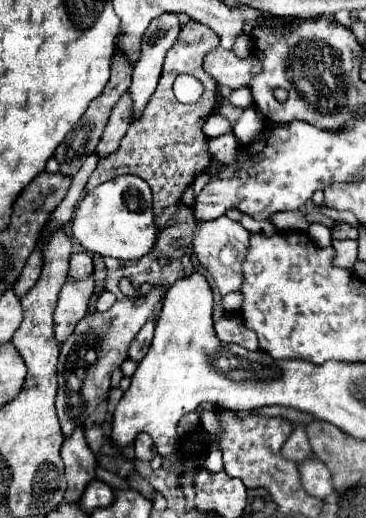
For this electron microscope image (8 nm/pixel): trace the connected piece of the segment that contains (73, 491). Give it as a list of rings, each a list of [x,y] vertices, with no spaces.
[[[78,426],[72,436],[64,438],[60,452],[66,468],[66,482],[68,482],[66,502],[78,502],[88,482],[96,476],[94,474],[96,460],[86,442],[82,426]]]

